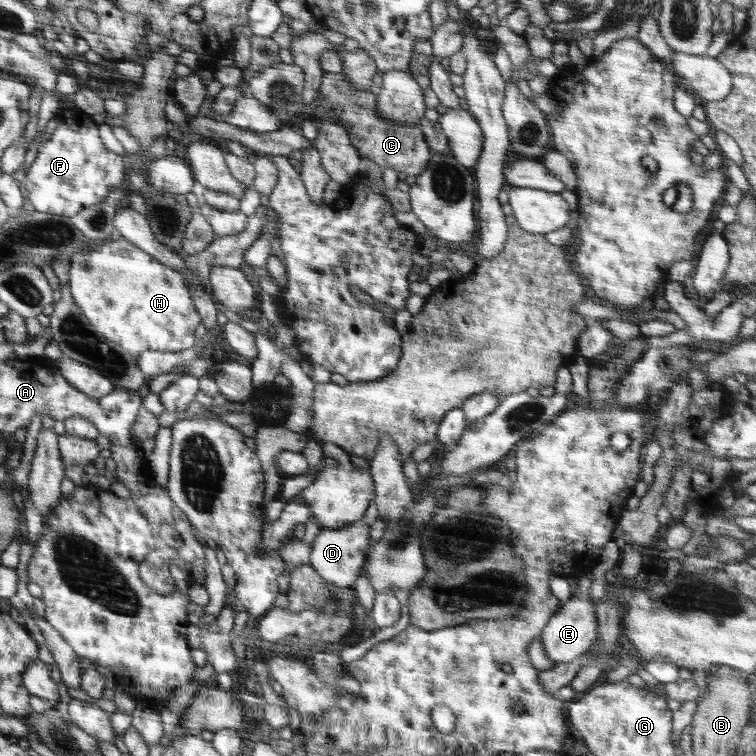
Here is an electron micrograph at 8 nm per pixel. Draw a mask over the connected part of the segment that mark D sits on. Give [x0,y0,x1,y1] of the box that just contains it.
[309,500,379,588]

